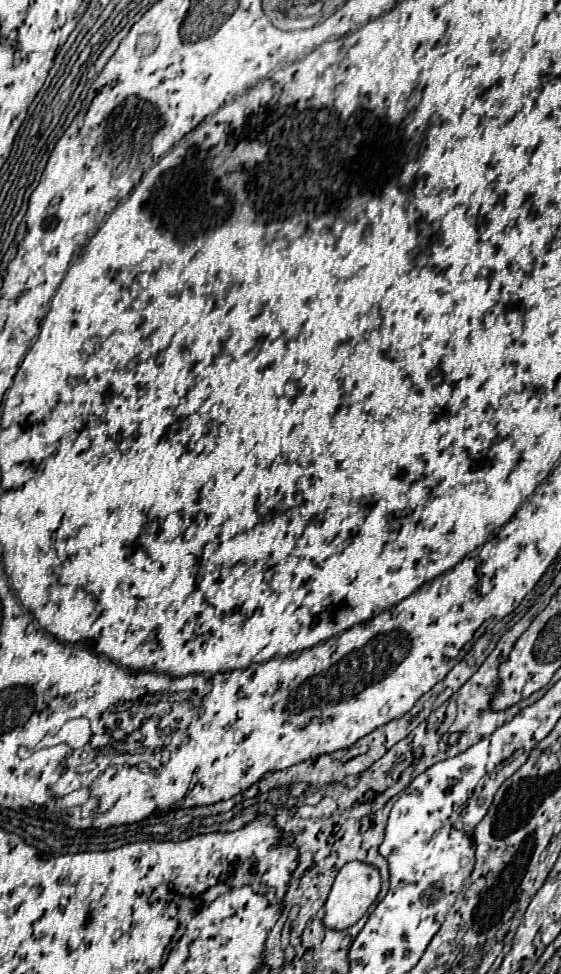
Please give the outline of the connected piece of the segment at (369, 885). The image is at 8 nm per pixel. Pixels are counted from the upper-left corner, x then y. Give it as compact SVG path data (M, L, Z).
M350 861L348 865L344 865L344 869L340 869L334 887L328 895L328 901L324 905L324 925L328 929L336 929L336 931L344 931L350 925L354 925L366 911L368 907L376 901L380 893L380 873L374 865L364 865L362 861Z

